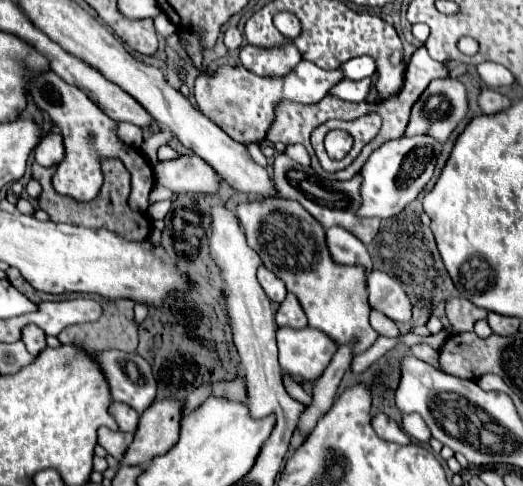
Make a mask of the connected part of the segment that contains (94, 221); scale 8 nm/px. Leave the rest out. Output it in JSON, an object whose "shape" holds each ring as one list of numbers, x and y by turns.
{"shape":[[109,157,109,159,101,161,103,187,97,193,97,197,93,201,87,201,87,203,79,203,71,197,61,197,59,193,55,193,55,189,51,185,51,177,55,175,55,169,57,169,57,165,51,165,47,169,37,165,37,163,31,165,31,177,35,181,39,181,39,185,43,187,41,195,37,197,37,205,51,217,51,221,87,225,87,227,105,227,105,229,113,229,119,235,125,235,125,239,145,239,145,237,149,237,151,223,149,223,147,215,129,209,129,203,127,203,127,199,129,199,129,173,127,173,127,167,119,159]]}

